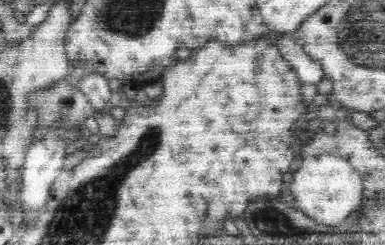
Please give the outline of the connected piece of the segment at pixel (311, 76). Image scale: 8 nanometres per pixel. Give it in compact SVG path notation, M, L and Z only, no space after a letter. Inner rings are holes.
M283 36L277 41L284 60L294 69L302 84L318 84L325 77L322 65L314 60L292 36Z

